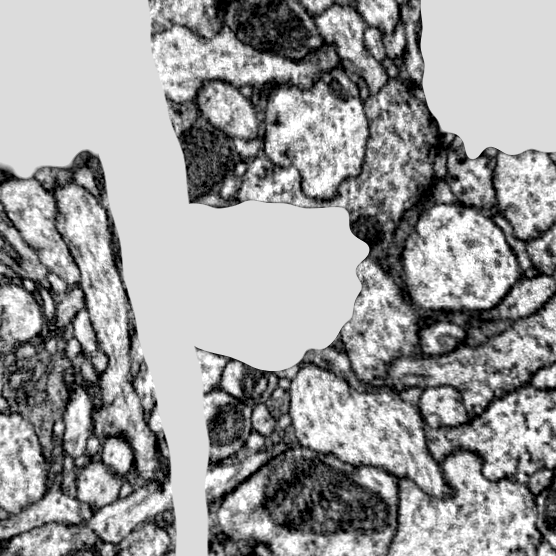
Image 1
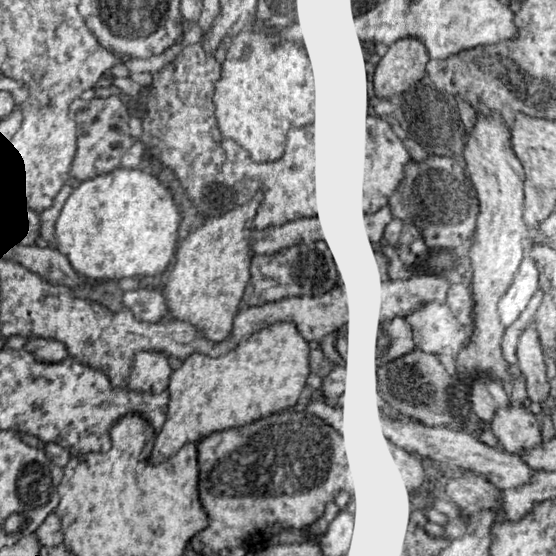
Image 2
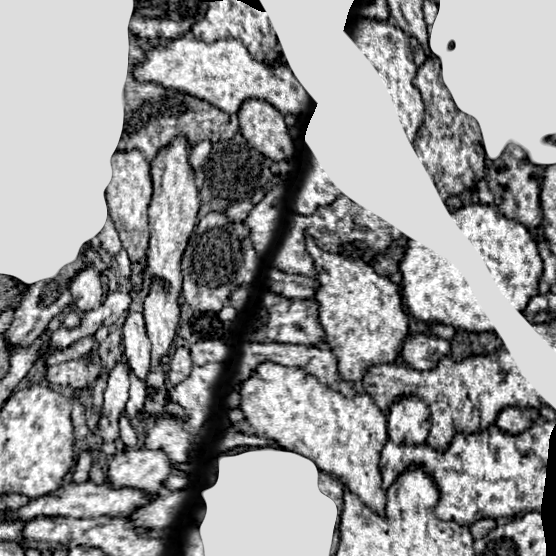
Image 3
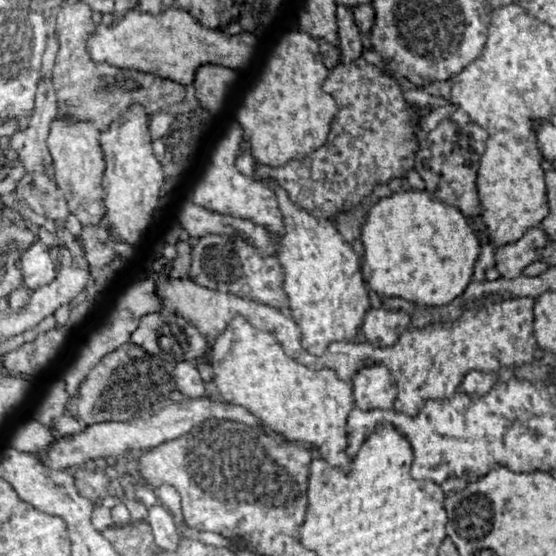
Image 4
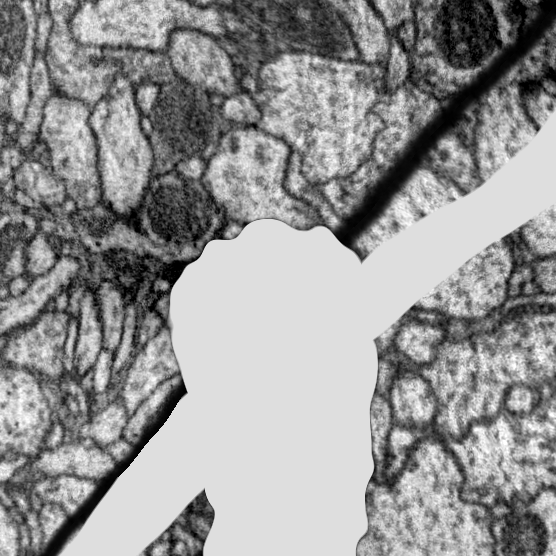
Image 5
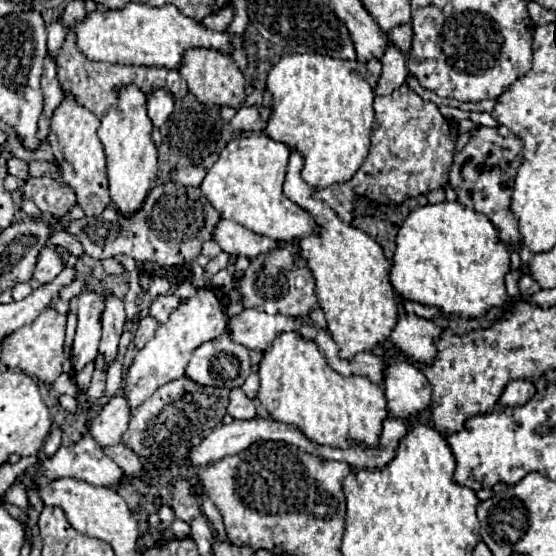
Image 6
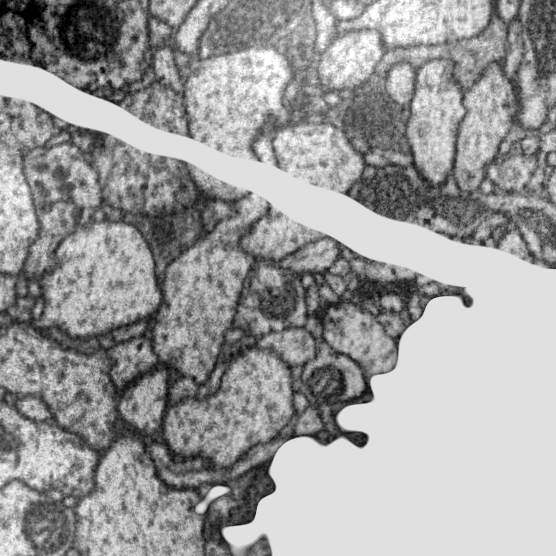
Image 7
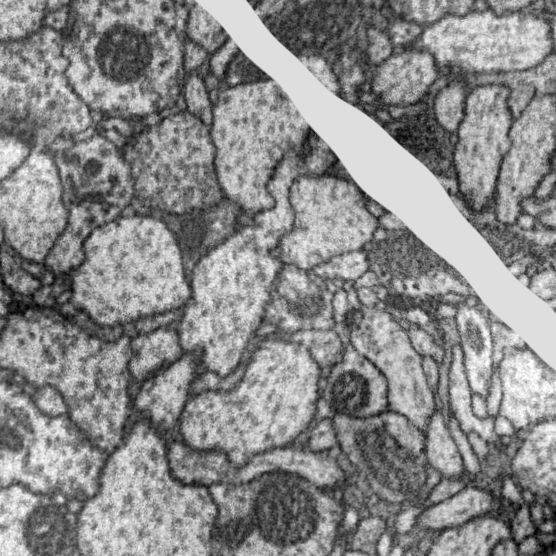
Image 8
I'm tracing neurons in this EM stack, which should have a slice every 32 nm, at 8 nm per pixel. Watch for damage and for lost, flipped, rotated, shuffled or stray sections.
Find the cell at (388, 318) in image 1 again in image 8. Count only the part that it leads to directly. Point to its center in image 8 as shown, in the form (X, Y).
(230, 286)

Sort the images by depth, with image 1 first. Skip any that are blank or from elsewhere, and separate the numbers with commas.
1, 2, 3, 4, 5, 6, 7, 8

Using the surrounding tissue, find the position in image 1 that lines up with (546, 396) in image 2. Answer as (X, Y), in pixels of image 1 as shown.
(68, 448)

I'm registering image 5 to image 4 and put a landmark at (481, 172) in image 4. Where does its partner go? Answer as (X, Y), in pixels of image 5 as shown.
(477, 143)

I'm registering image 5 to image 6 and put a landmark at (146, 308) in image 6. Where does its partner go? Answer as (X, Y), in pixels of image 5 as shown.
(148, 306)

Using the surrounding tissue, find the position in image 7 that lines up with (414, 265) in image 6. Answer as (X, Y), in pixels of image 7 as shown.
(134, 287)

